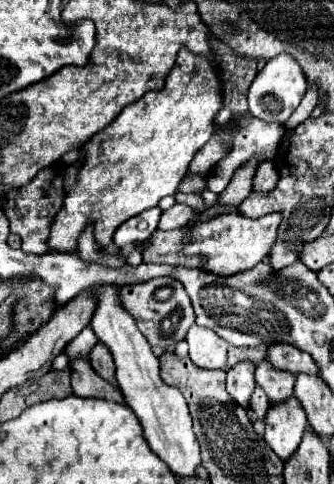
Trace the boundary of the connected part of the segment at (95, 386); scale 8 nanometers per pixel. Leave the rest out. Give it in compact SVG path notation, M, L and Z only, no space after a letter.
M77 358L69 360L71 370L71 385L73 394L81 398L99 398L99 400L113 400L119 404L125 404L123 394L113 388L109 382L101 380L101 377L91 368L89 359Z

